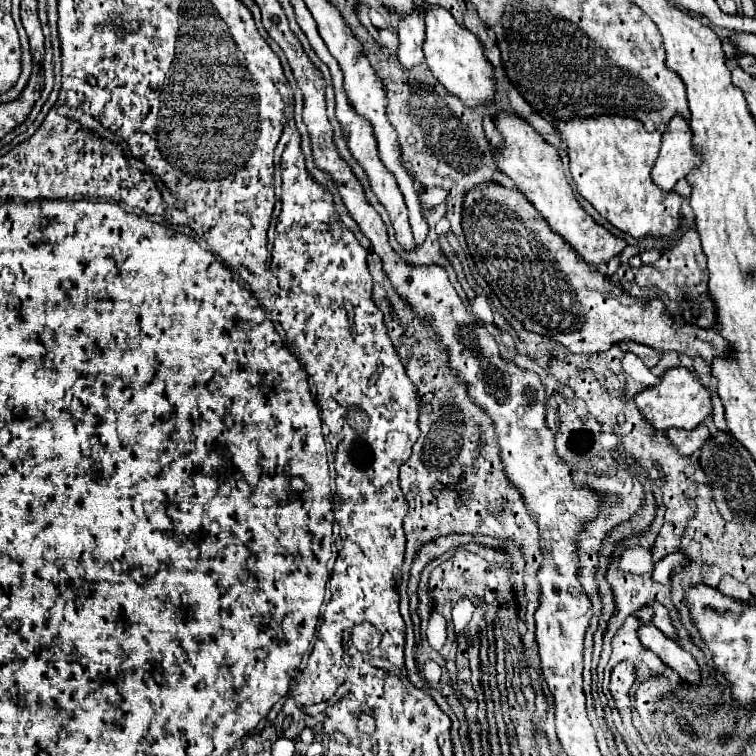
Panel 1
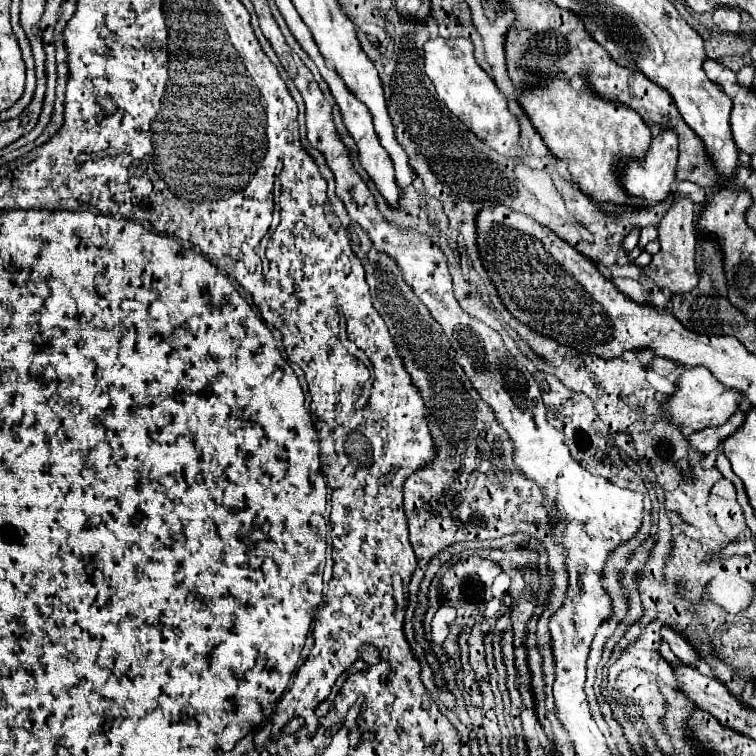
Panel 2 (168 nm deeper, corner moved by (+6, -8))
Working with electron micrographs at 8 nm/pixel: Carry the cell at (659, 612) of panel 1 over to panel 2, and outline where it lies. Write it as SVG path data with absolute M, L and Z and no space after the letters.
M663 627L663 629L661 629L661 635L663 635L663 639L671 645L673 653L683 661L683 665L697 667L697 665L701 663L699 653L697 653L697 651L679 635L679 633L675 633L675 631L669 629L669 627Z

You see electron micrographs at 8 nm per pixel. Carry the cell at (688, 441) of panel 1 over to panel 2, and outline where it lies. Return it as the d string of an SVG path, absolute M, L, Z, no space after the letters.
M737 411L725 425L707 427L707 429L701 429L701 431L691 433L691 435L689 435L689 441L691 441L693 447L697 447L701 453L711 453L711 451L715 451L729 435L733 435L743 421L745 421L745 413L743 413L743 411Z

